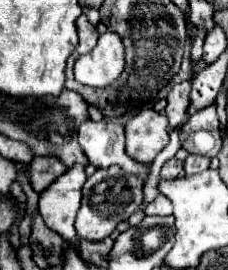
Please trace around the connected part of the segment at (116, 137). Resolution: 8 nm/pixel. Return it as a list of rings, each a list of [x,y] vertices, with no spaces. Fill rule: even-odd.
[[[86,120],[80,126],[80,146],[88,156],[90,164],[96,168],[118,164],[128,174],[138,174],[144,180],[148,178],[150,166],[134,162],[124,152],[124,126],[114,120],[100,120],[100,122]]]

